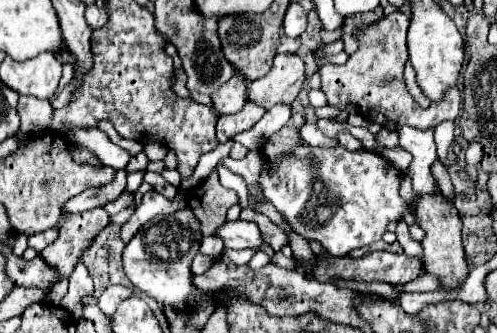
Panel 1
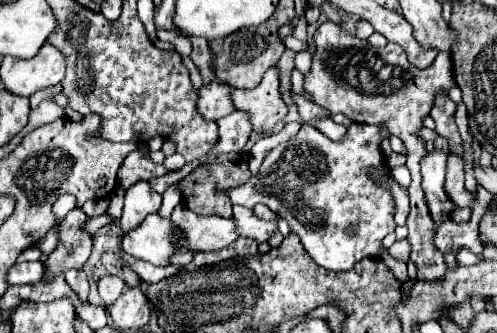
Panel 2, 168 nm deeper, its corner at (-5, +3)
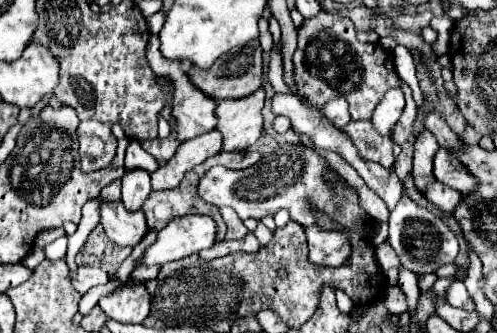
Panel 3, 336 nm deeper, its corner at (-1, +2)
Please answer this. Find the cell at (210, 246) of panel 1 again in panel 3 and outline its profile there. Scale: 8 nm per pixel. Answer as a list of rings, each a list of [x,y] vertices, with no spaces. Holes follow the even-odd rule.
[[[139,266],[139,268],[135,268],[135,270],[133,270],[133,274],[131,274],[131,276],[133,276],[135,280],[139,280],[139,282],[145,282],[145,280],[155,278],[159,270],[159,266]]]

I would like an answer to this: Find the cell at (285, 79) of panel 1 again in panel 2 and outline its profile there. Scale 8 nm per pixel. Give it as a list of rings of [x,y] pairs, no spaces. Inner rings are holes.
[[[271,67],[255,89],[233,89],[235,109],[249,115],[253,133],[271,133],[271,129],[285,117],[287,105],[279,95],[279,71]]]

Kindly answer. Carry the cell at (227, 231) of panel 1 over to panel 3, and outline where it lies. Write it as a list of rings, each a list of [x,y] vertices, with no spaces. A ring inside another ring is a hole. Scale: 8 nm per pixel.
[[[179,216],[159,230],[155,244],[149,246],[143,256],[143,264],[163,266],[215,244],[217,224],[211,216]]]

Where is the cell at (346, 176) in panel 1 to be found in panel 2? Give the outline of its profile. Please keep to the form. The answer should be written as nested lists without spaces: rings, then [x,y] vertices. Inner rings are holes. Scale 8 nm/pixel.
[[[303,123],[295,139],[275,147],[275,169],[271,173],[257,173],[247,183],[229,189],[227,195],[233,205],[243,205],[247,209],[253,209],[257,203],[267,205],[279,217],[287,219],[291,231],[299,235],[307,253],[319,267],[329,271],[349,271],[357,261],[365,257],[379,257],[383,237],[395,229],[393,197],[389,191],[369,179],[369,169],[385,163],[379,149],[381,141],[381,125],[353,123],[347,135],[335,143],[323,137],[323,133],[319,133],[315,127]]]

